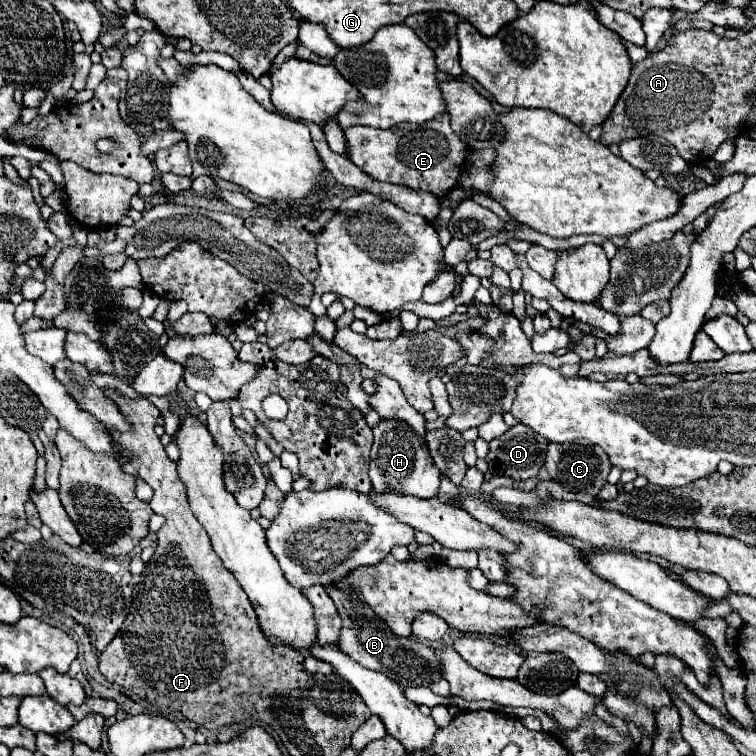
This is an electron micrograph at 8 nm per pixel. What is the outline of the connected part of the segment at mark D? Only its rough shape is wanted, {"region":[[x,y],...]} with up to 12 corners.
{"region":[[514,425],[490,441],[492,475],[536,477],[546,437]]}

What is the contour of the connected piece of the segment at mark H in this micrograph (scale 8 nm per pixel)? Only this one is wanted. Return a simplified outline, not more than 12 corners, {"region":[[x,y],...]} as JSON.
{"region":[[402,421],[374,429],[376,493],[436,497],[440,471]]}

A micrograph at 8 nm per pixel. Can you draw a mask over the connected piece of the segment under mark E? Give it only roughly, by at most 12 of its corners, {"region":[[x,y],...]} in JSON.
{"region":[[444,113],[422,125],[344,131],[378,181],[452,191],[468,147]]}

